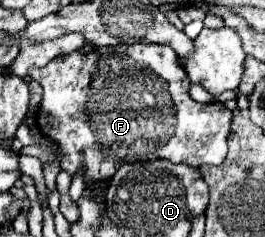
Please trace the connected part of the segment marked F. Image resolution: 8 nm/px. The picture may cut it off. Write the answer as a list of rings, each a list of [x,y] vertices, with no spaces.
[[[137,42],[135,46],[103,46],[103,50],[93,50],[91,54],[71,52],[65,58],[51,60],[43,68],[33,68],[29,74],[43,88],[37,124],[47,138],[57,142],[63,154],[61,168],[69,174],[75,174],[81,164],[85,164],[87,180],[99,180],[111,178],[127,160],[139,162],[165,158],[173,164],[187,164],[195,168],[203,164],[221,164],[225,160],[233,112],[223,104],[199,104],[189,96],[191,80],[171,46]]]

